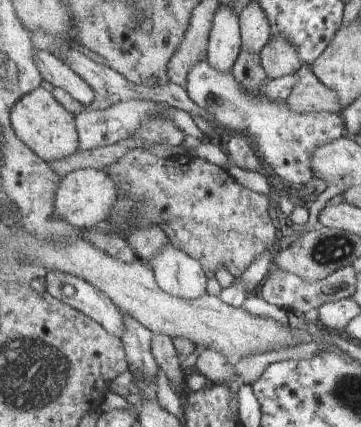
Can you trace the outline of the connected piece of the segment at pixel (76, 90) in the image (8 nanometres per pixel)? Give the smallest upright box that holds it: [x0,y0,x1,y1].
[34,49,98,105]

